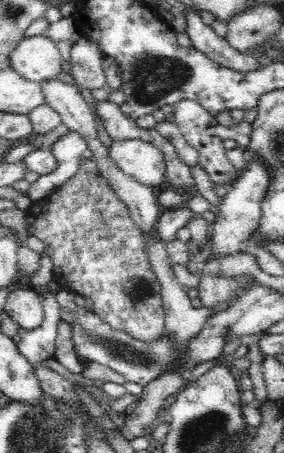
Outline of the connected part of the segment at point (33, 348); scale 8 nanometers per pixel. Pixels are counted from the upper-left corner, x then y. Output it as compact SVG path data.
M46 288L38 289L42 295L44 322L33 331L23 331L21 341L18 341L18 352L31 360L51 359L55 356L57 326L62 317L61 306L54 294Z

